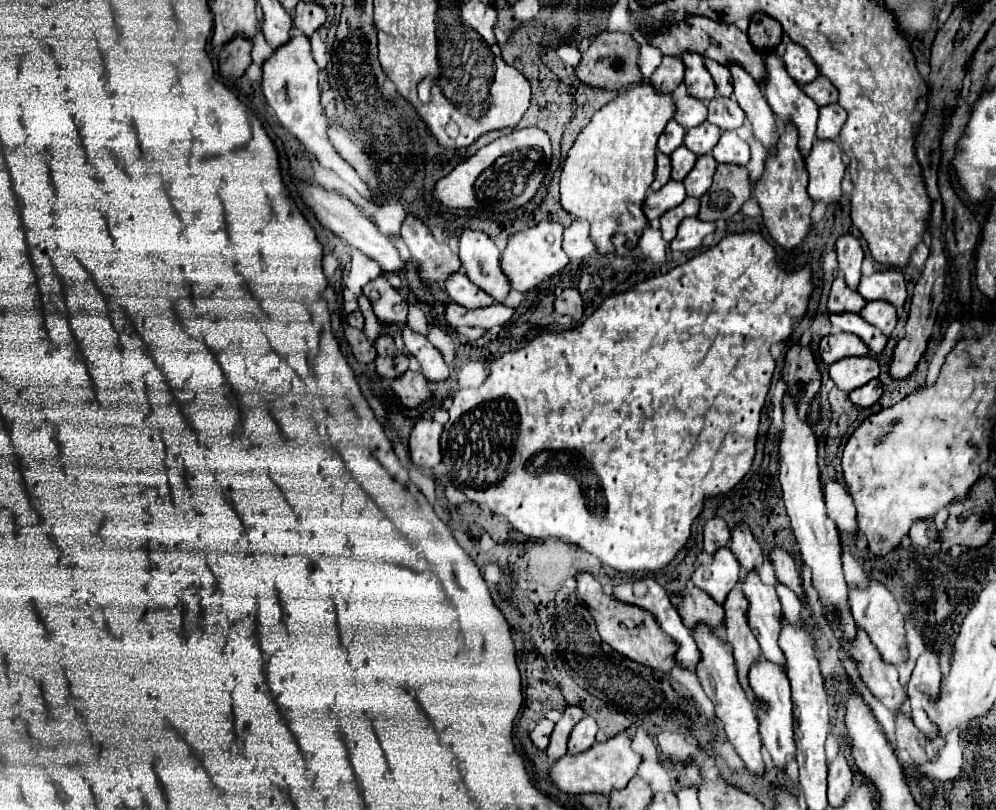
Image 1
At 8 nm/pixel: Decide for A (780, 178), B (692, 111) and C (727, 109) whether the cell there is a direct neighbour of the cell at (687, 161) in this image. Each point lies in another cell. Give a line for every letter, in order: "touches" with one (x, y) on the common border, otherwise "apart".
A: apart
B: apart
C: apart

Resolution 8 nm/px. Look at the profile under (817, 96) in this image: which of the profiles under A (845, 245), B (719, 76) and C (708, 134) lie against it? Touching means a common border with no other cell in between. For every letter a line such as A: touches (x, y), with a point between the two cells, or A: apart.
A: apart
B: apart
C: apart

